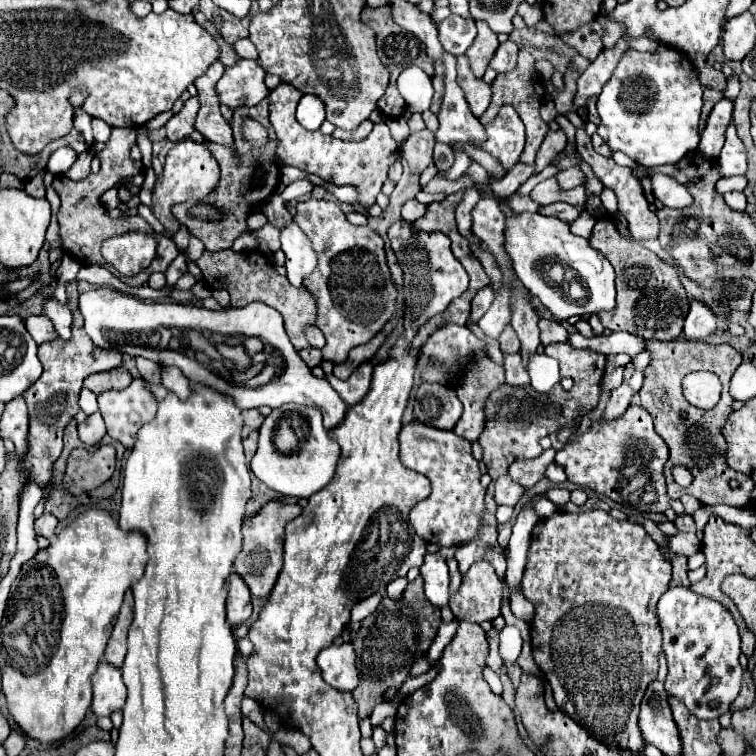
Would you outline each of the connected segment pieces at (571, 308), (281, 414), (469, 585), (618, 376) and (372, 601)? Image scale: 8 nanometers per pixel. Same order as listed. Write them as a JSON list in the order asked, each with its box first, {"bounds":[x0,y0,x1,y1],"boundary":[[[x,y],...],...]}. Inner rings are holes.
[{"bounds":[505,212,615,320],"boundary":[[[521,212],[521,216],[509,216],[509,224],[505,226],[505,248],[509,252],[509,258],[513,262],[517,278],[523,282],[523,286],[539,298],[541,304],[553,314],[555,320],[567,320],[569,316],[583,316],[583,314],[595,314],[599,310],[611,310],[615,304],[615,272],[611,262],[601,256],[591,244],[571,234],[569,224],[561,222],[553,216],[541,216],[533,212]],[[551,264],[563,264],[569,266],[575,272],[577,282],[585,288],[585,296],[581,300],[569,298],[569,284],[563,282],[563,288],[551,288],[545,278],[545,270]]]},{"bounds":[251,404,339,498],"boundary":[[[283,404],[281,408],[273,410],[265,418],[265,424],[259,428],[259,442],[257,442],[257,452],[255,452],[253,460],[251,460],[251,470],[263,484],[267,484],[269,488],[273,488],[275,492],[279,492],[283,496],[309,498],[311,494],[321,490],[325,484],[329,484],[329,480],[333,478],[337,460],[339,460],[339,444],[333,442],[329,438],[327,430],[323,428],[321,412],[317,408],[309,408],[309,406],[301,406],[301,404]],[[289,410],[299,410],[299,412],[305,414],[307,434],[305,434],[305,440],[297,442],[295,450],[281,452],[277,448],[275,436],[277,436],[281,420],[289,418],[289,414],[287,414]]]},{"bounds":[449,562,507,622],"boundary":[[[475,562],[463,576],[461,588],[449,598],[449,608],[467,622],[493,620],[499,614],[503,596],[507,596],[507,588],[507,582],[495,574],[489,562]]]},{"bounds":[603,366,623,392],"boundary":[[[617,366],[615,370],[611,370],[611,372],[605,374],[605,378],[603,378],[605,390],[603,390],[603,392],[611,392],[611,390],[615,390],[621,382],[623,382],[623,368]]]},{"bounds":[351,594,381,622],"boundary":[[[373,594],[373,596],[361,600],[359,604],[355,604],[351,610],[351,620],[357,622],[357,620],[365,620],[367,616],[371,616],[377,610],[379,600],[381,600],[381,594]]]}]

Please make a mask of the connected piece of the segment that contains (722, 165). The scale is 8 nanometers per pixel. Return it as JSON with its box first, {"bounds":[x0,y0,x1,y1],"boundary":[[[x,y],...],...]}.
{"bounds":[718,124,747,177],"boundary":[[[735,124],[726,131],[726,140],[718,158],[719,173],[723,177],[742,175],[747,170],[747,150],[737,136]]]}

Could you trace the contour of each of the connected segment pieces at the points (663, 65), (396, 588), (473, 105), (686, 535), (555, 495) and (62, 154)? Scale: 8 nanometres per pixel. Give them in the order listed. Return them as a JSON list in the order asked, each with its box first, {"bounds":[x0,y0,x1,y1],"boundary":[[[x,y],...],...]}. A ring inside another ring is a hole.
[{"bounds":[597,46,703,166],"boundary":[[[659,46],[657,52],[629,52],[629,56],[621,56],[621,64],[605,84],[597,100],[597,112],[601,116],[601,124],[597,134],[609,144],[613,152],[623,152],[631,160],[643,166],[663,166],[677,164],[689,150],[695,150],[699,144],[699,116],[701,116],[701,96],[703,88],[697,78],[697,68],[685,56],[685,52],[677,52],[669,46]]]},{"bounds":[385,578,407,600],"boundary":[[[397,578],[397,580],[393,580],[393,582],[385,588],[385,592],[387,592],[387,596],[389,596],[391,600],[401,600],[405,588],[407,588],[407,578]]]},{"bounds":[457,56,491,118],"boundary":[[[457,56],[457,84],[461,86],[473,116],[479,118],[491,102],[491,88],[489,88],[489,84],[485,84],[483,80],[477,80],[471,74],[465,56]]]},{"bounds":[669,532,699,556],"boundary":[[[677,532],[675,536],[669,536],[671,540],[671,554],[683,554],[683,556],[693,556],[699,550],[699,538],[691,532]]]},{"bounds":[547,488,569,508],"boundary":[[[551,488],[547,492],[547,498],[557,504],[557,508],[563,508],[569,502],[569,490],[567,488]]]},{"bounds":[47,148,77,176],"boundary":[[[59,148],[59,150],[55,150],[53,156],[49,158],[47,168],[49,168],[51,174],[59,176],[59,174],[67,172],[67,170],[73,166],[75,160],[77,160],[77,152],[73,152],[71,148]]]}]

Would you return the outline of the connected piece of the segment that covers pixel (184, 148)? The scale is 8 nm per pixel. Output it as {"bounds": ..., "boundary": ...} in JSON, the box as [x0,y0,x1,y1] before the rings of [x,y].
{"bounds":[153,138,219,234],"boundary":[[[191,138],[175,144],[165,160],[165,172],[163,178],[155,184],[153,190],[153,206],[155,206],[155,214],[159,216],[159,220],[165,224],[165,228],[175,234],[179,230],[179,222],[173,218],[171,214],[171,206],[179,204],[179,202],[187,202],[187,200],[199,200],[205,198],[219,182],[219,164],[213,158],[213,154],[209,152],[209,148],[205,148],[203,144],[193,142]]]}

